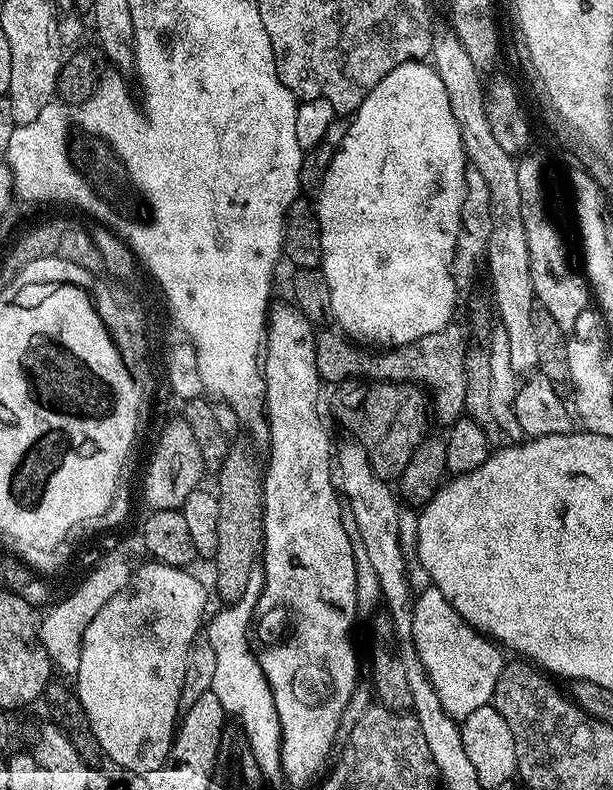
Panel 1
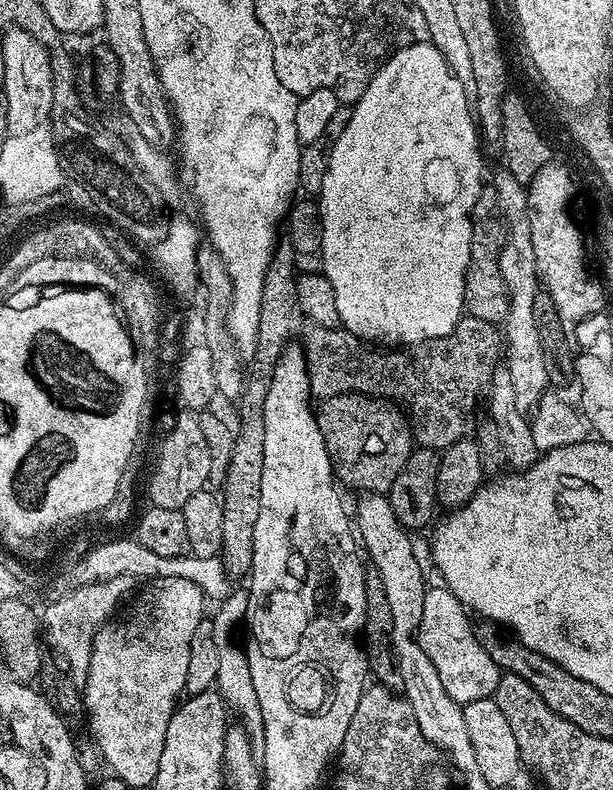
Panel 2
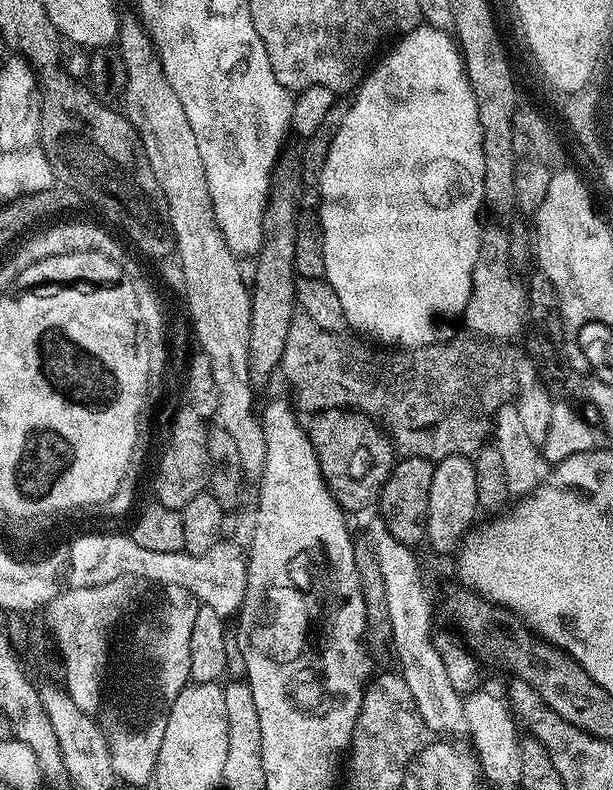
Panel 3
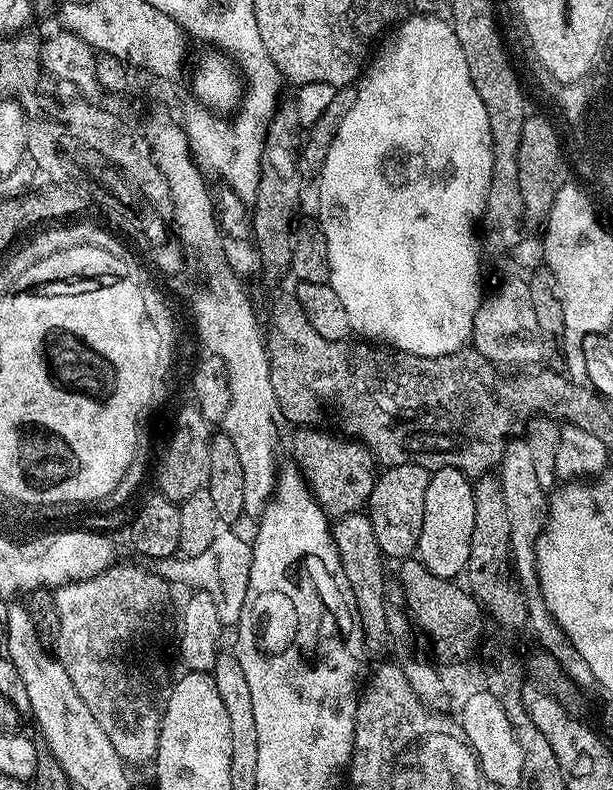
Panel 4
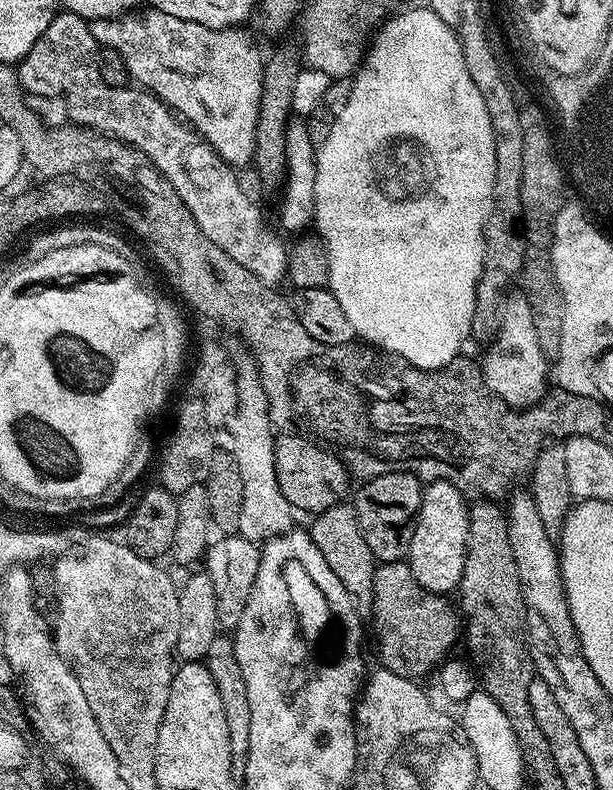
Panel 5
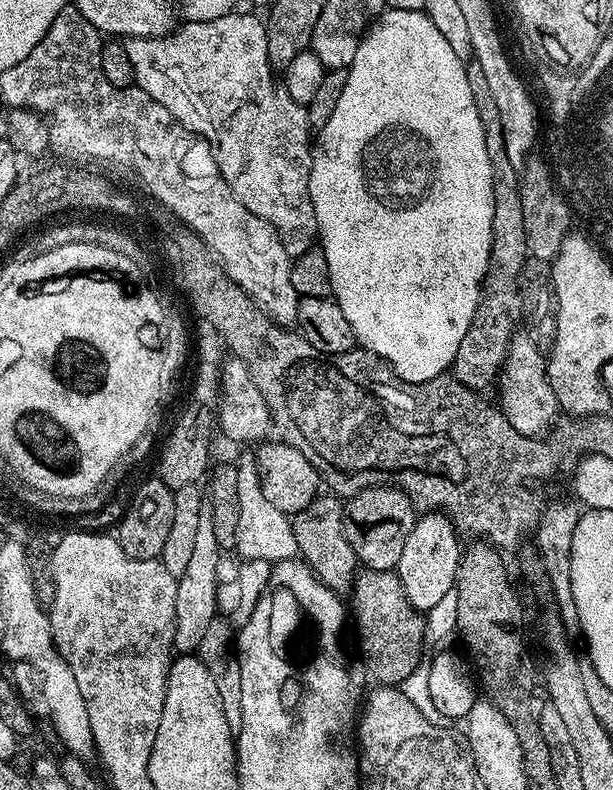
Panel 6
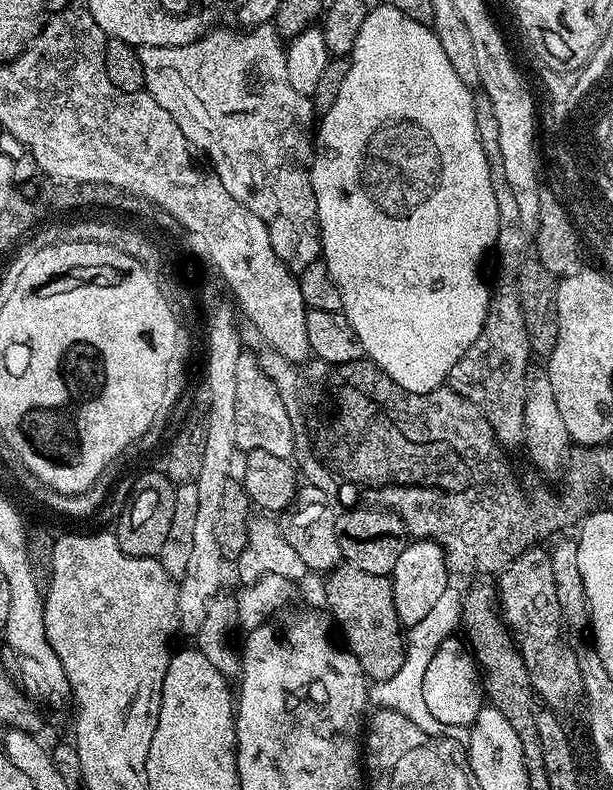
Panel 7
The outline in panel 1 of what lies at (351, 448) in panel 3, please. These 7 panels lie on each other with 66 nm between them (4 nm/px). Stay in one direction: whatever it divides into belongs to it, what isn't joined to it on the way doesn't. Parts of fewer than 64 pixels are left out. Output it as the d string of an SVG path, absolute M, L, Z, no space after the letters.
M381 380L365 383L365 388L356 388L344 396L344 404L336 404L332 412L349 428L351 439L368 451L372 469L382 479L389 482L399 481L402 470L406 470L406 462L410 462L410 454L424 440L430 424L430 397L421 385L405 384L402 380Z

